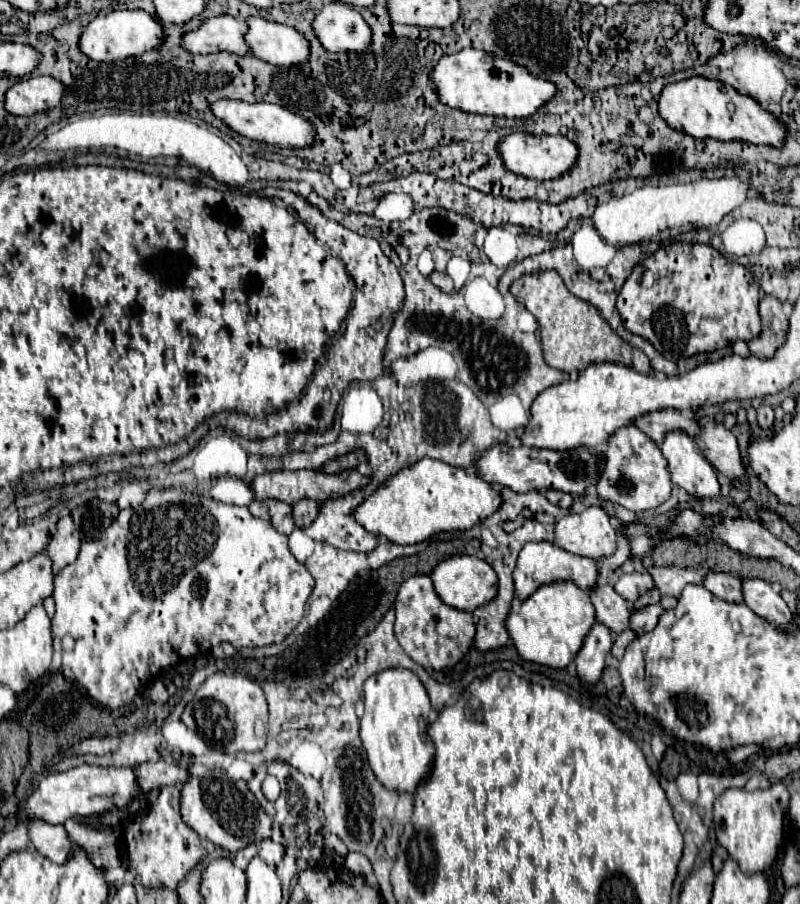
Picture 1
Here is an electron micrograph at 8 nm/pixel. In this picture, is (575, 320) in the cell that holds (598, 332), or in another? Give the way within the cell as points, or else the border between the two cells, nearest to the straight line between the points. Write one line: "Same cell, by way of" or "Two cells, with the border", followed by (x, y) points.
Same cell, by way of (591, 317)

